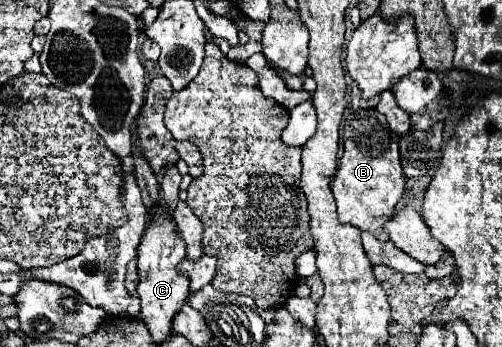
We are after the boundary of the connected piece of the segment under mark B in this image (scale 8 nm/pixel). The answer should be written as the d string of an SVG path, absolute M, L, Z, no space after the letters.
M376 109L354 111L350 115L360 115L344 123L344 155L340 159L340 169L332 181L332 193L338 207L340 223L350 223L360 231L368 231L382 239L386 233L382 225L394 215L394 207L400 201L406 185L406 177L400 165L398 135L388 129L386 117Z

